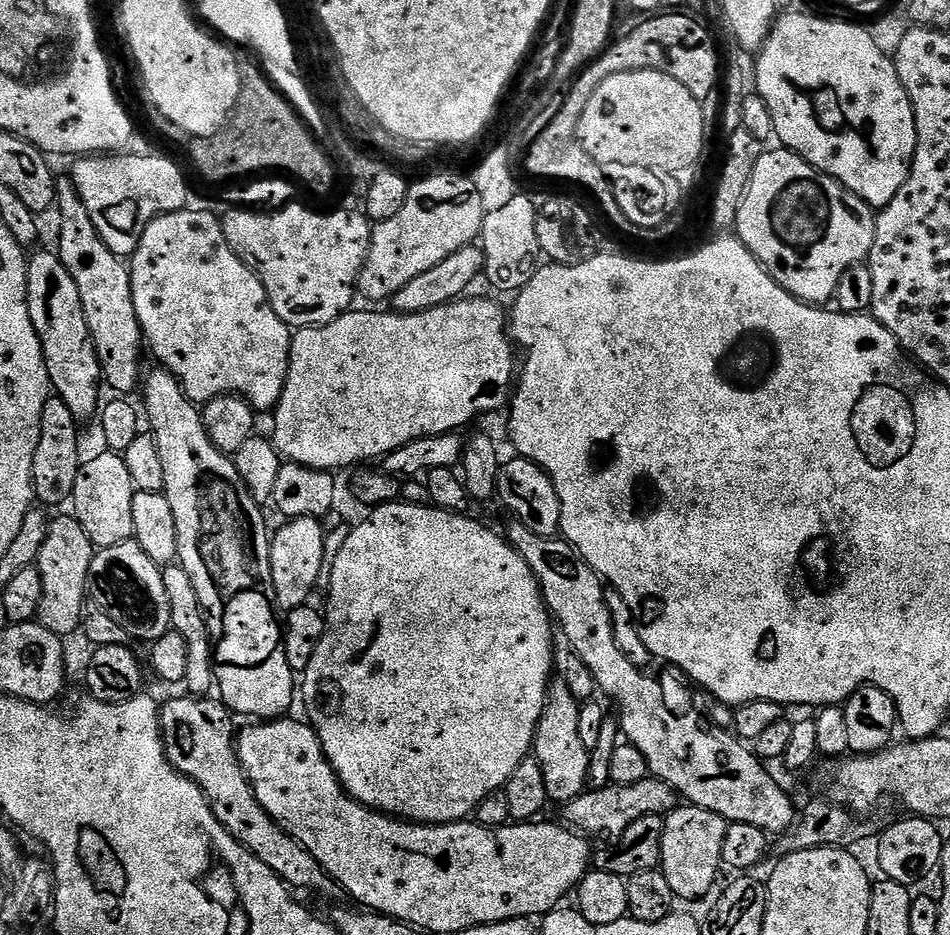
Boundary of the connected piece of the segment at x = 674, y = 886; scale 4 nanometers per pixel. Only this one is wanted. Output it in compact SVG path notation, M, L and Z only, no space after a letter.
M677 807L664 821L662 858L659 869L666 874L670 890L681 901L696 900L716 884L716 875L722 869L722 842L726 838L729 821L705 808Z

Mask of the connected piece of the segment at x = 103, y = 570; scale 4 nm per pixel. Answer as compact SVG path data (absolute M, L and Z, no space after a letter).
M130 539L118 546L99 549L93 555L88 575L88 594L91 603L95 607L106 610L106 614L110 614L110 618L114 618L114 622L118 622L118 626L122 626L122 630L126 630L126 634L130 634L133 641L151 642L162 638L162 634L169 632L172 626L170 598L166 598L166 586L162 583L163 577L161 565L146 558L146 550L142 550L142 546L138 546L135 539Z

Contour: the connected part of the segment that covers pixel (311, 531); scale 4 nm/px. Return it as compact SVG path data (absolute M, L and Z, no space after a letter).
M298 516L284 522L280 529L275 529L271 537L270 566L274 582L274 600L281 609L301 608L307 602L307 596L314 590L314 584L322 565L325 530L321 521L314 516Z

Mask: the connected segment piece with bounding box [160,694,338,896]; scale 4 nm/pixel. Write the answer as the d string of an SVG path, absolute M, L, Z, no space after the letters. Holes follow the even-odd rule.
M183 694L177 700L166 703L160 709L160 732L164 736L164 753L174 768L183 776L188 776L204 791L208 805L214 810L218 822L239 844L246 846L285 884L296 888L309 888L332 896L338 892L338 885L325 868L297 842L288 831L275 824L270 814L258 802L251 782L240 764L236 753L237 733L232 733L233 713L216 698L201 698ZM213 699L213 700L212 700ZM296 887L296 888L295 888Z

